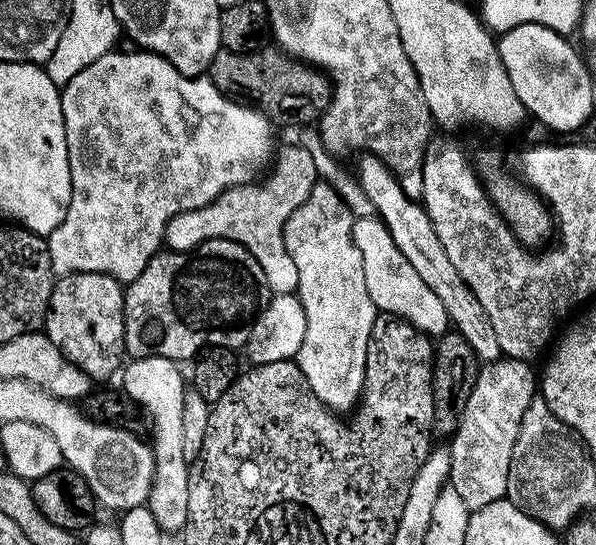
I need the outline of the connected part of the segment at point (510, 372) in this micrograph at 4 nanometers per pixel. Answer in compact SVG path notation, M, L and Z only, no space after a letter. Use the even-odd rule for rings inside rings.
M504 356L495 362L484 363L480 367L471 396L467 399L458 428L451 435L453 443L447 446L449 452L448 485L463 499L463 504L472 512L492 502L502 501L506 497L507 472L511 468L511 452L515 448L515 440L519 436L519 424L523 424L523 412L527 412L527 404L539 390L539 382L528 361L520 358Z

